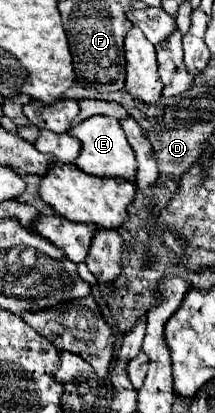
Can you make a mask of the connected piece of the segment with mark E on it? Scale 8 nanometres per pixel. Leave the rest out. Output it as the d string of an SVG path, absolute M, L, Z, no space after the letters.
M105 115L89 117L77 127L73 127L71 135L83 143L81 155L75 159L75 165L79 169L83 169L89 175L97 175L97 177L125 177L129 181L135 181L135 173L137 173L135 151L127 143L121 123L115 117L105 117Z

